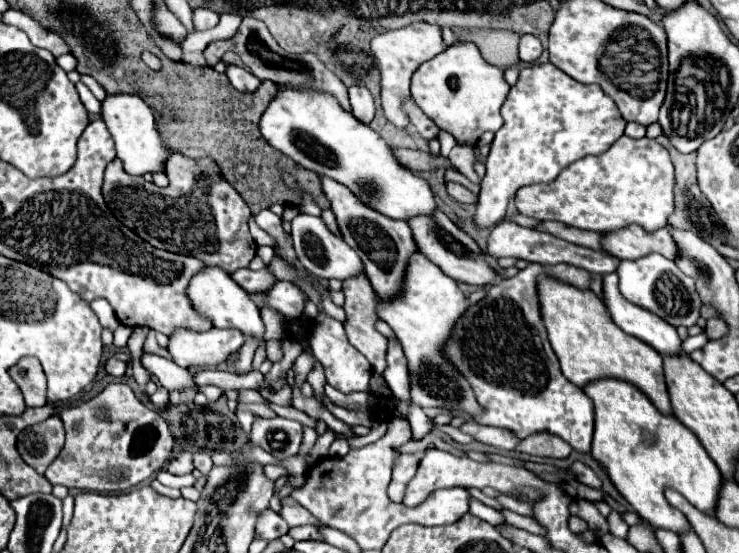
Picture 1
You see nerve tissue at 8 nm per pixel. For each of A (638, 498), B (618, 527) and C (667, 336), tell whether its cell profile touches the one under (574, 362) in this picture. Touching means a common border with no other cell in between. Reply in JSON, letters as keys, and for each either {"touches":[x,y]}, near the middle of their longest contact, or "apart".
{"A":{"touches":[636,387]},"B":"apart","C":{"touches":[630,334]}}

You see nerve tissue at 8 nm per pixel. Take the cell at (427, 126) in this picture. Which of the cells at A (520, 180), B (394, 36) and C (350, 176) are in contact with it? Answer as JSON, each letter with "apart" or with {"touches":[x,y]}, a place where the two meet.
{"A":"apart","B":{"touches":[405,111]},"C":"apart"}

